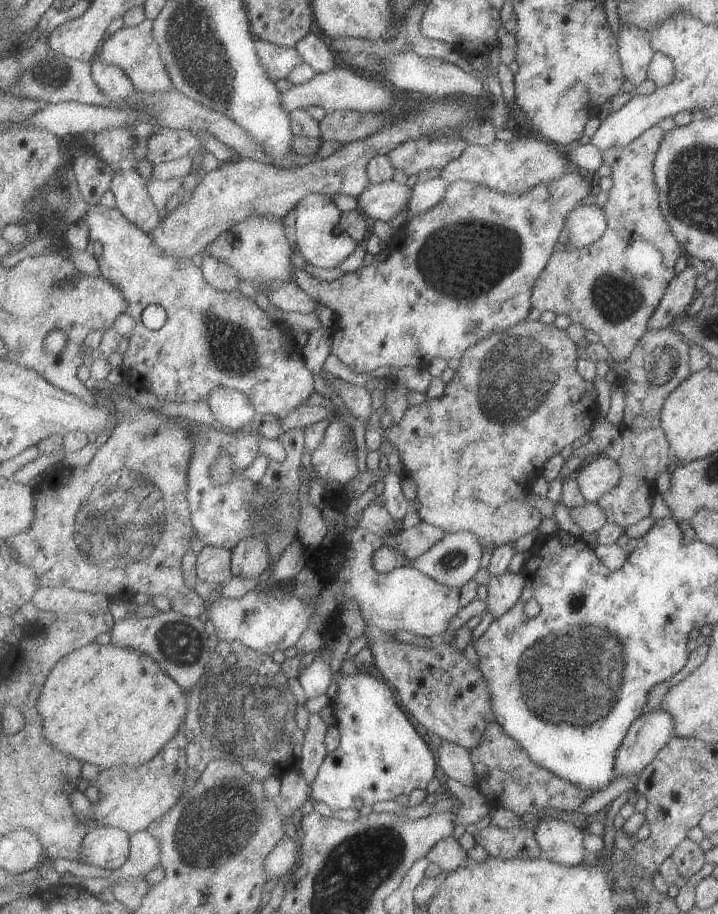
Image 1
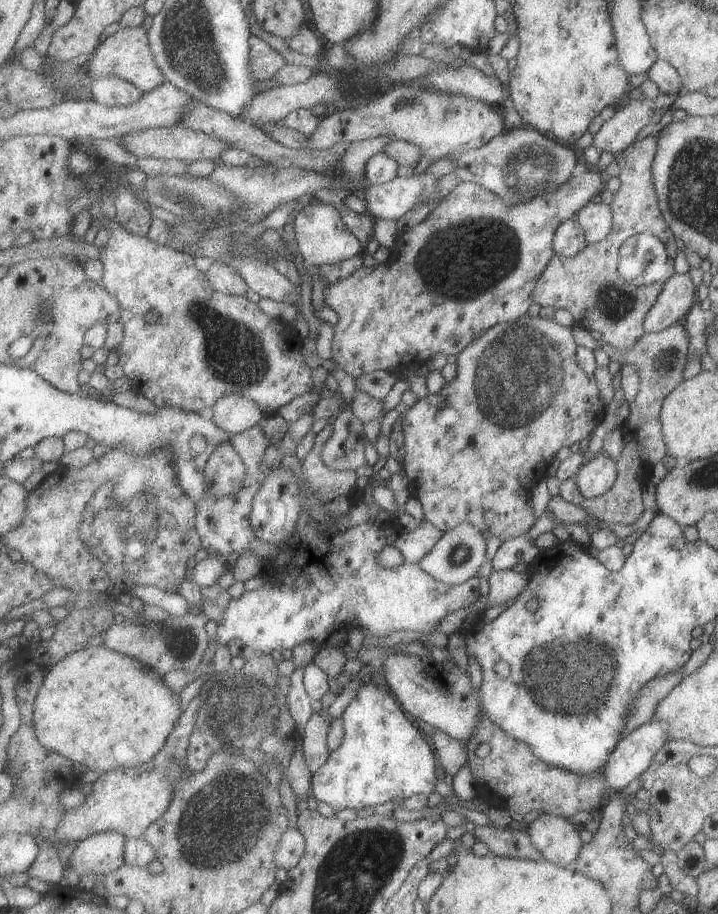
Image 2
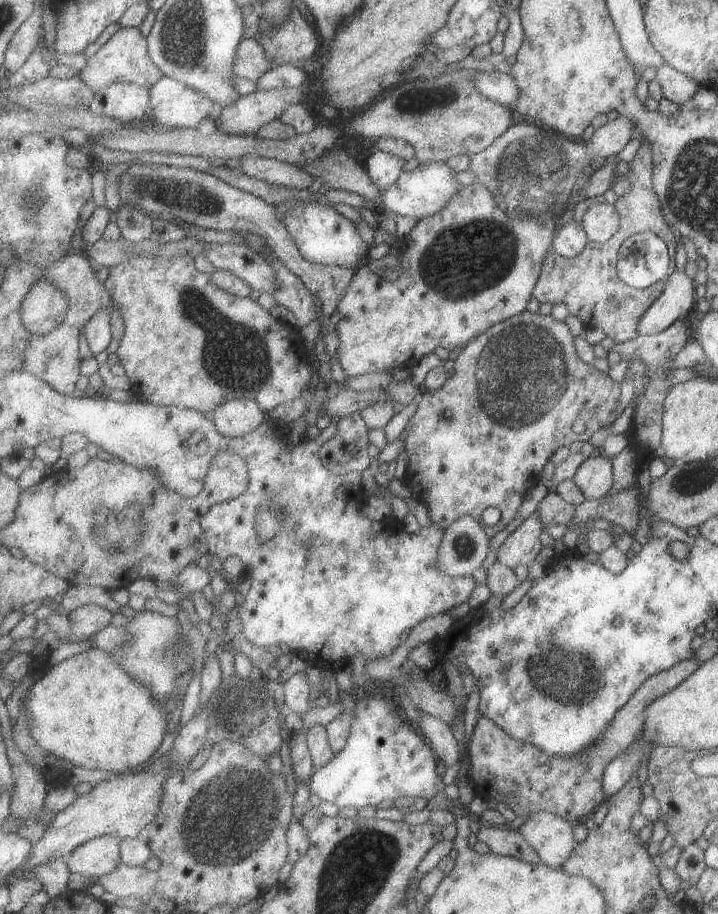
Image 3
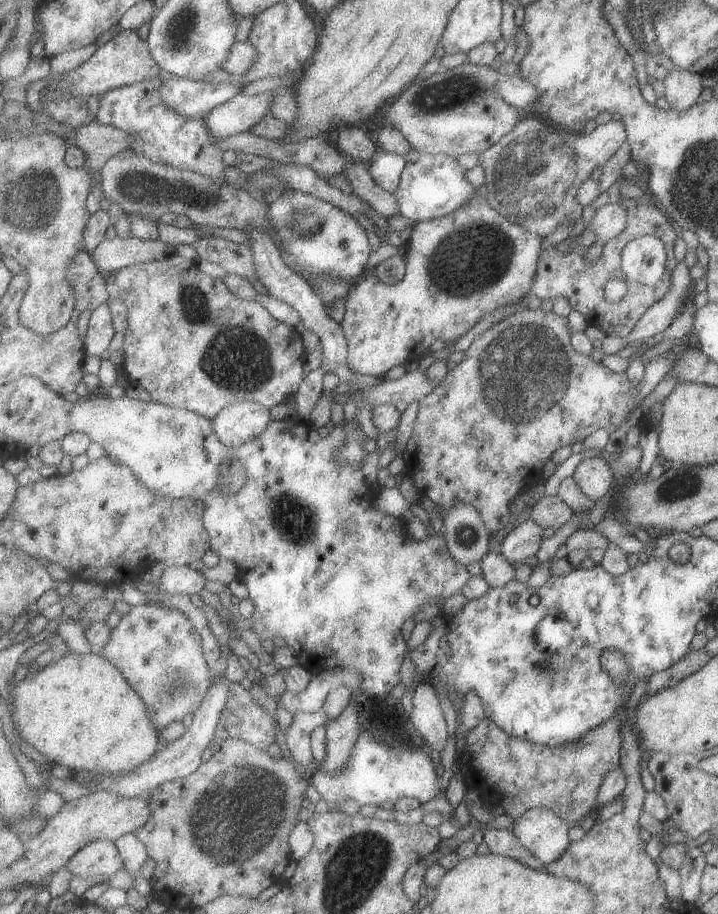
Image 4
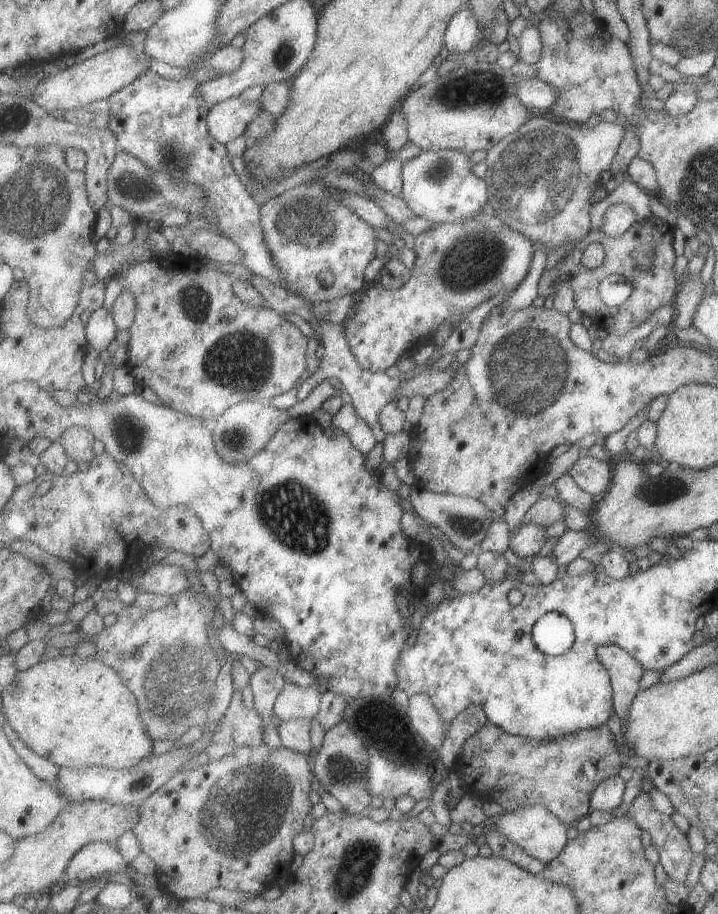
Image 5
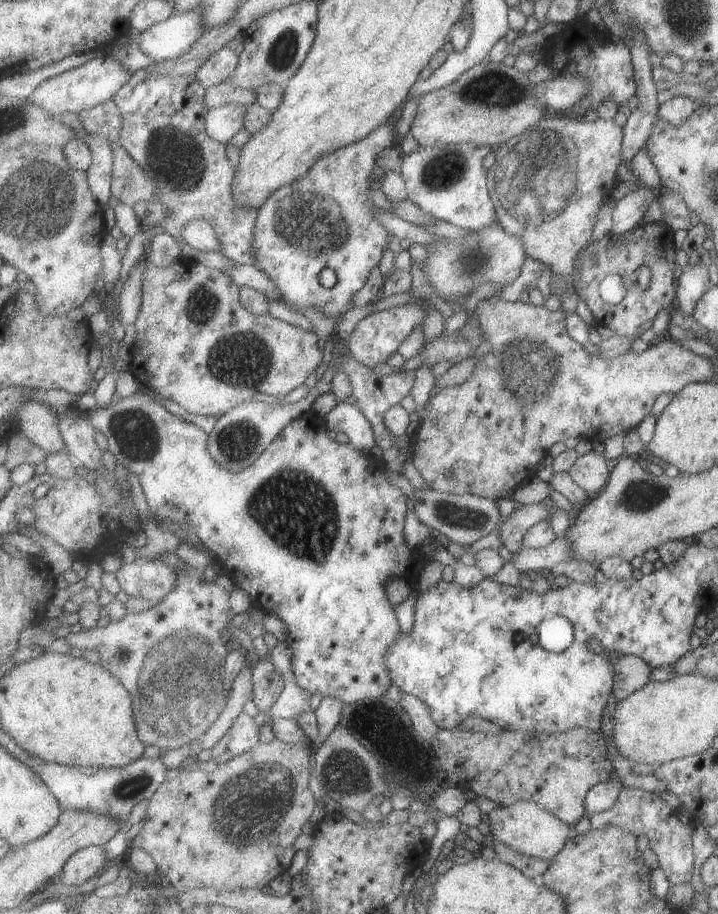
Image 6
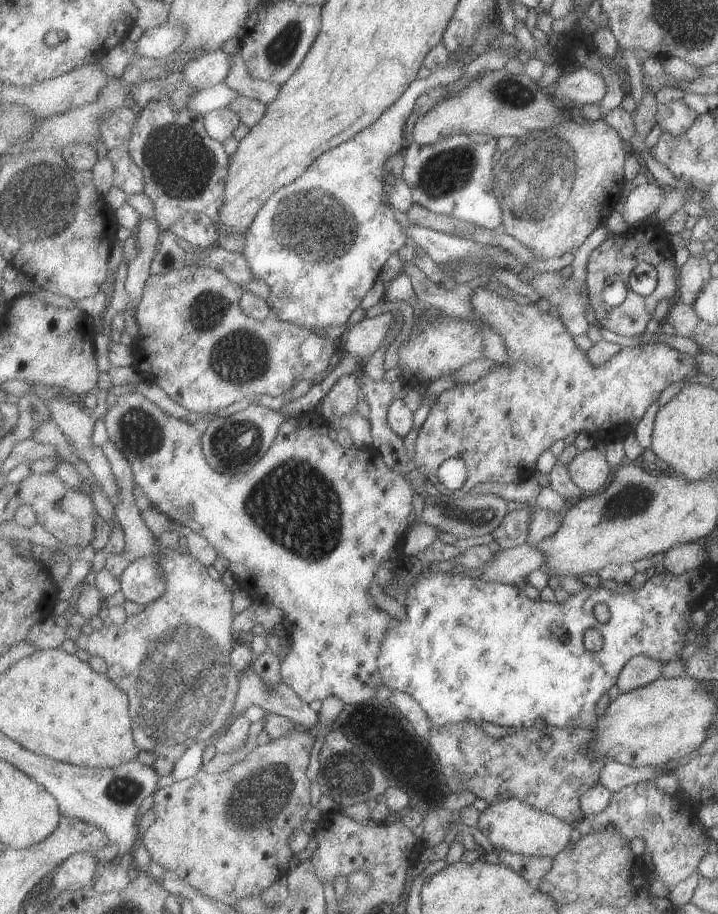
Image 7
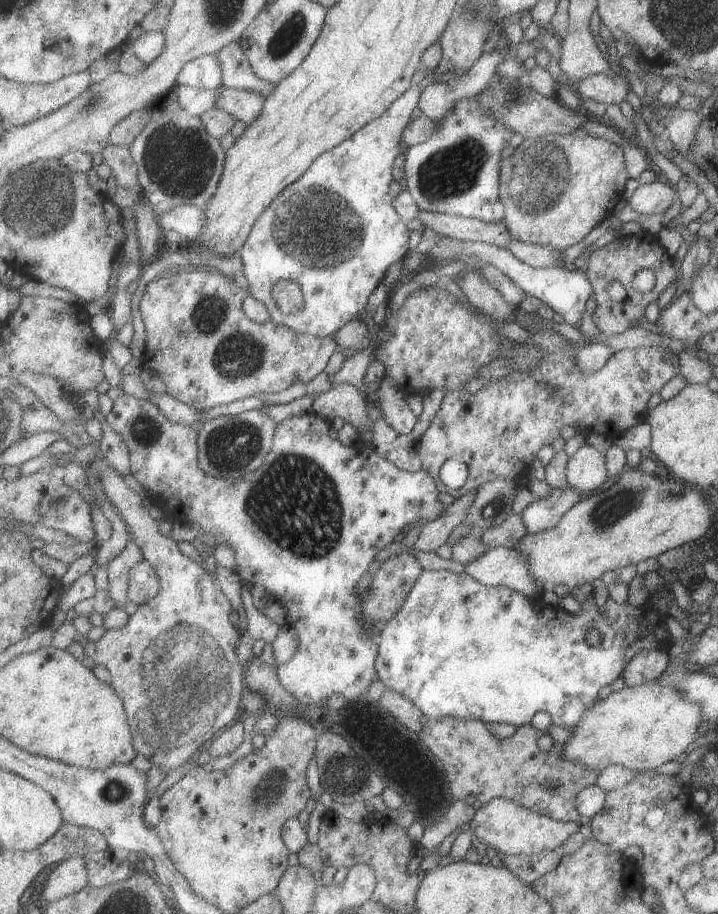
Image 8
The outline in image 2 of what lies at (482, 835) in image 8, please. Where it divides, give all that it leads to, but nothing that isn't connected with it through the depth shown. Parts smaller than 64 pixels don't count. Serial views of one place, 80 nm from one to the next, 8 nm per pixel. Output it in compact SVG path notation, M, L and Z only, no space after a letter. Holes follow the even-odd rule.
M541 813L524 827L535 847L541 852L542 858L554 865L568 868L577 858L577 855L580 854L580 848L583 846L583 843L578 836L579 825L576 821L569 821L549 813Z

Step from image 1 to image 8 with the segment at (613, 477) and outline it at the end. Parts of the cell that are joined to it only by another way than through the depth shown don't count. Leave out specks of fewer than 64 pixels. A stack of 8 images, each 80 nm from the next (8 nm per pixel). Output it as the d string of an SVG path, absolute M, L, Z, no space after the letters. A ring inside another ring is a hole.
M583 444L566 462L566 481L581 494L592 494L605 487L606 476L604 455L595 448Z

